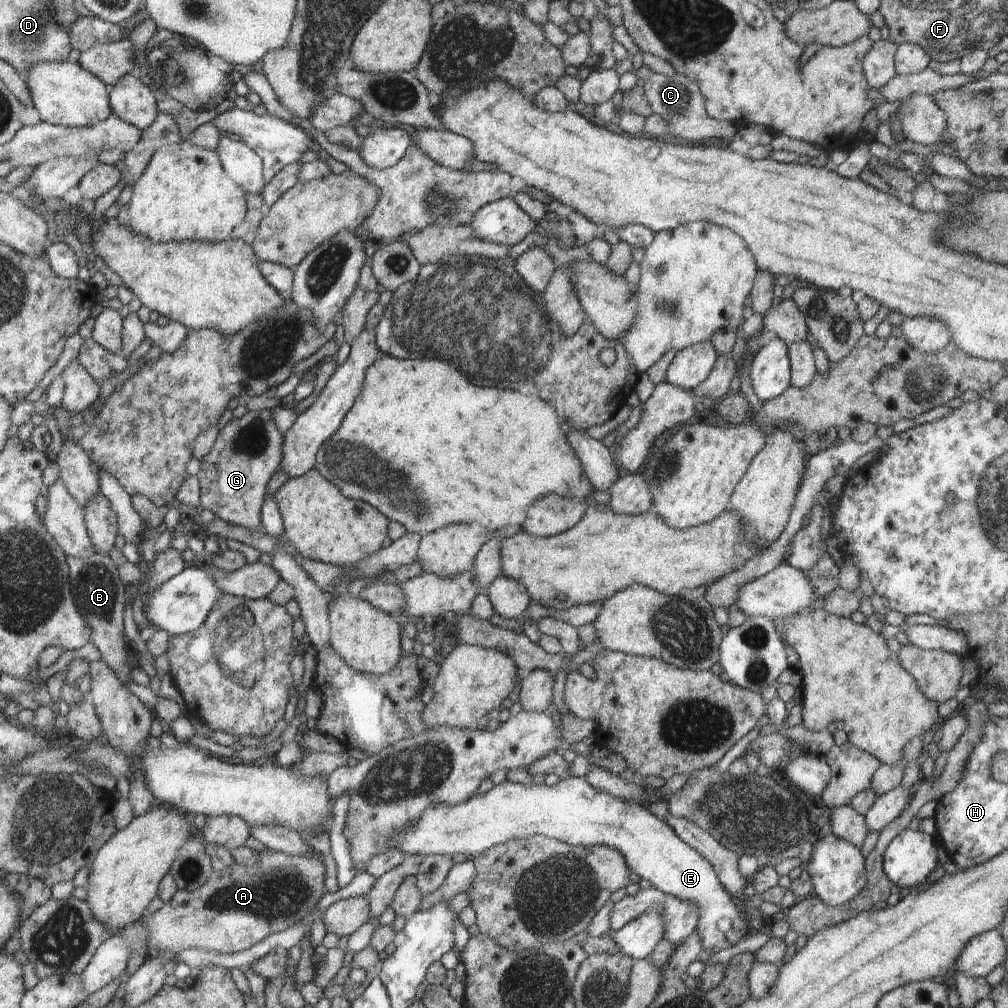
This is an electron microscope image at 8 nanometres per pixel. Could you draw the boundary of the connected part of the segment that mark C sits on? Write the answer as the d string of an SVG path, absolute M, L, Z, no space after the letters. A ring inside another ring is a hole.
M652 73L644 81L644 92L654 114L670 123L671 132L668 139L683 139L684 142L700 142L708 138L720 138L732 141L737 138L738 127L730 121L719 121L712 118L705 109L704 99L698 85L680 73L663 75Z

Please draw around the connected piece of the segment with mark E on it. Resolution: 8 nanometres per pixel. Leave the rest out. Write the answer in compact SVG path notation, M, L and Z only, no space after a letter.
M568 777L567 779L562 779L558 783L548 786L545 784L537 785L535 783L530 784L530 786L526 786L525 784L520 783L512 783L511 781L506 781L505 783L495 785L490 791L483 795L476 795L472 798L469 798L467 801L464 801L462 804L456 805L455 807L451 807L445 804L434 804L429 806L424 814L412 825L413 828L405 831L400 839L397 839L397 844L395 847L400 851L404 852L406 855L415 855L418 853L419 855L424 855L425 857L428 855L450 855L451 857L454 854L465 854L467 857L475 857L479 855L481 852L488 850L490 847L496 846L497 844L504 844L512 839L527 839L531 836L536 835L544 835L549 839L556 839L563 843L568 843L569 845L574 846L583 846L587 847L590 845L606 845L611 846L612 848L616 848L619 850L625 858L627 865L629 868L640 878L646 878L648 882L650 882L651 886L655 889L661 890L664 894L672 895L673 897L679 898L681 901L688 901L689 903L694 903L701 911L699 916L699 921L697 924L696 930L700 933L701 941L703 944L703 948L706 950L715 950L720 951L724 948L730 947L730 944L736 944L742 936L746 934L746 932L750 929L747 925L747 919L744 917L742 913L742 908L740 903L729 894L724 888L723 884L718 880L716 873L713 871L712 865L706 860L698 851L695 851L691 846L688 846L683 840L680 840L679 836L675 835L674 830L668 826L663 820L658 819L656 815L652 814L646 807L639 805L638 803L631 803L630 801L625 801L624 799L612 796L607 792L592 788L592 785L589 785L584 777Z

